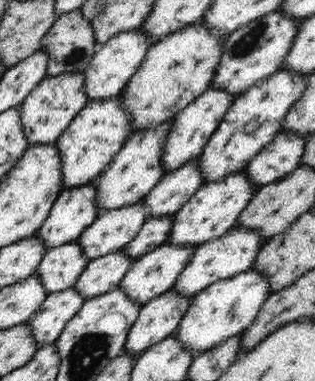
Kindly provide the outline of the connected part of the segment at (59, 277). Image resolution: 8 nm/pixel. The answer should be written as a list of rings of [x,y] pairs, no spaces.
[[[68,242],[49,248],[34,274],[41,277],[47,291],[54,293],[74,287],[90,261],[81,243]]]

